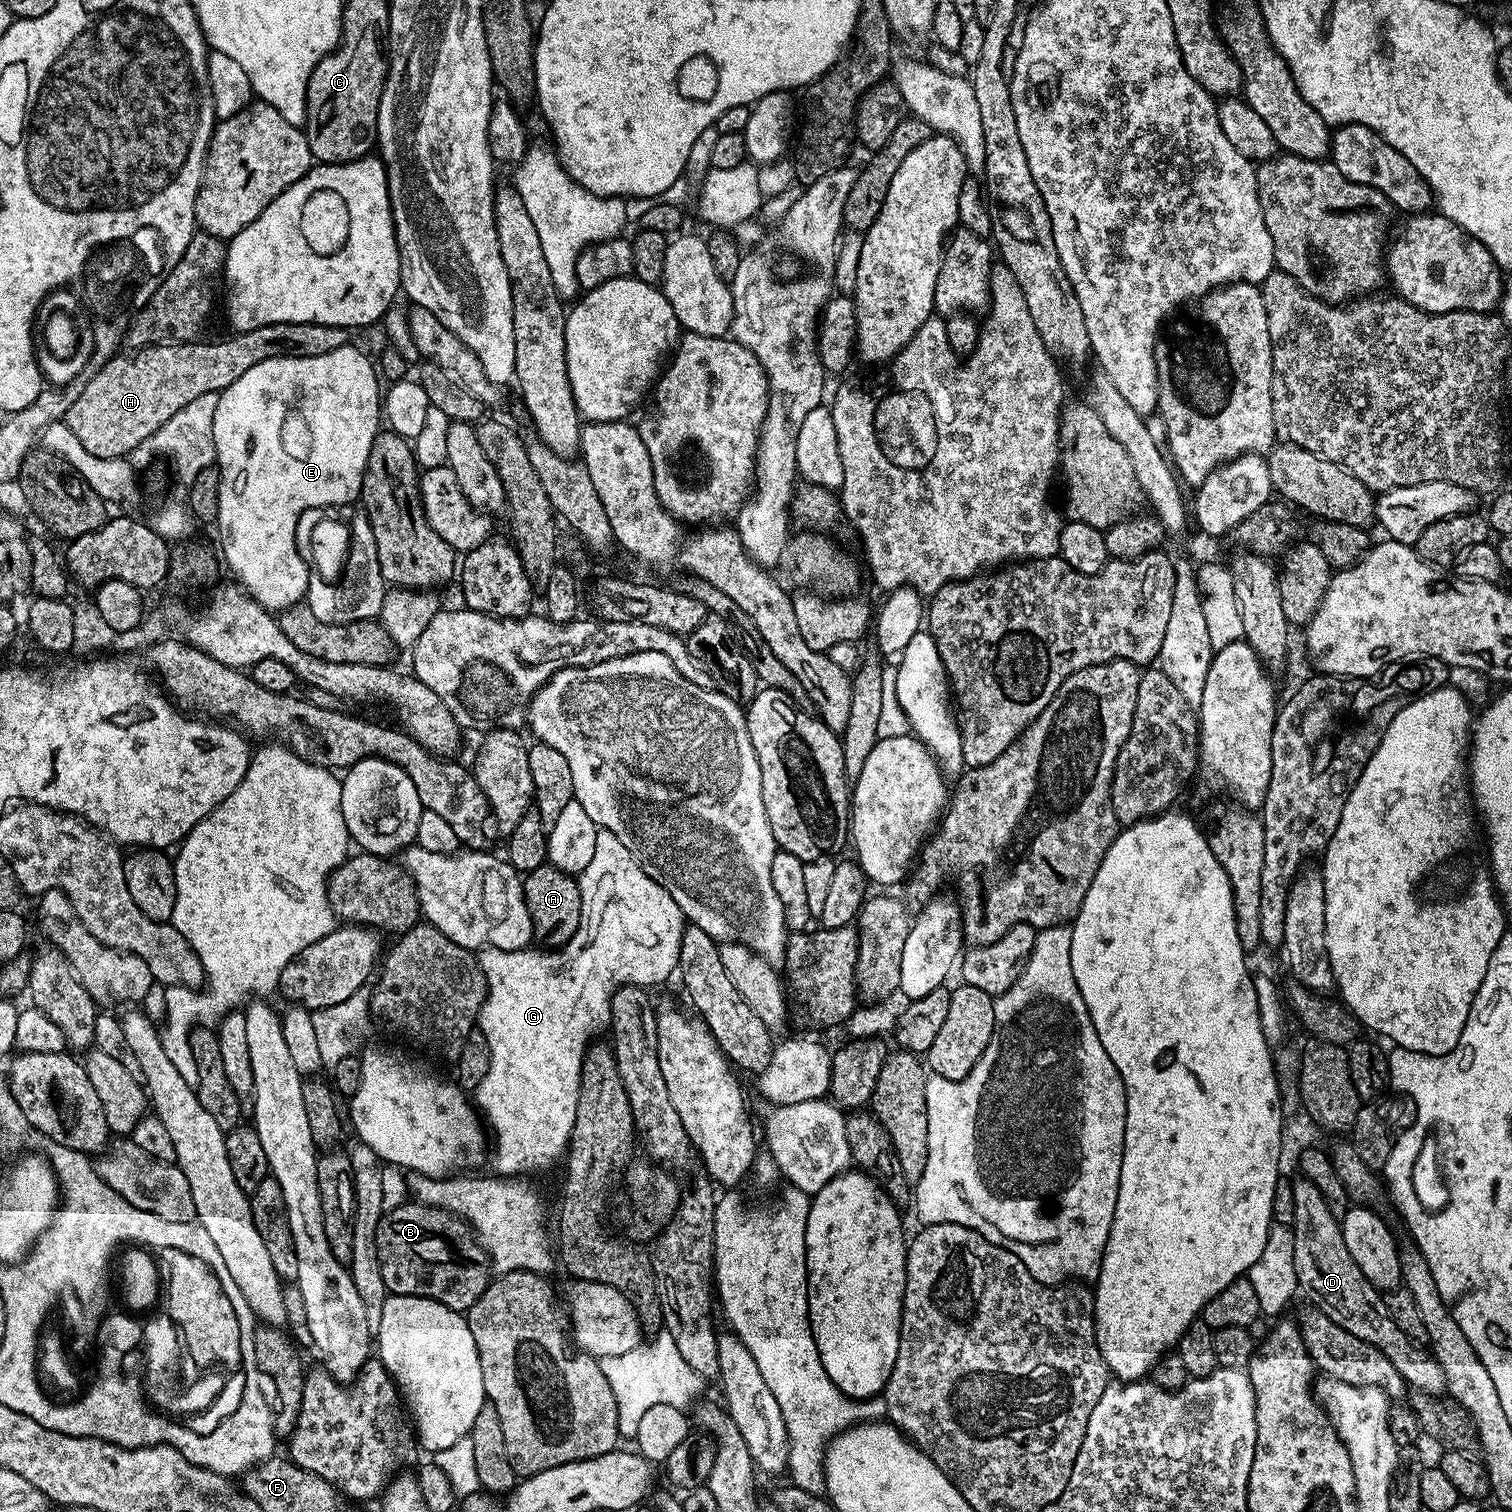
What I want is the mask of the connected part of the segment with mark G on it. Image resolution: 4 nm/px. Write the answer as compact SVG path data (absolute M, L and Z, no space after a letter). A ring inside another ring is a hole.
M597 831L594 858L590 858L590 866L586 866L586 870L579 873L578 879L582 894L582 918L578 922L578 930L574 930L574 938L570 938L570 942L566 942L564 947L555 950L540 950L544 952L532 952L533 950L507 952L487 947L478 956L488 983L488 996L480 1011L478 1031L483 1034L490 1046L490 1070L486 1070L486 1078L482 1078L482 1082L474 1090L474 1104L482 1113L491 1135L492 1132L496 1135L496 1157L493 1158L492 1164L496 1167L493 1169L501 1176L518 1176L540 1172L543 1168L550 1167L559 1156L561 1159L565 1155L568 1142L572 1139L574 1114L578 1110L578 1090L582 1082L584 1055L588 1053L590 1041L599 1037L596 1035L603 1028L605 1031L612 1023L612 1011L610 1010L612 993L618 991L623 984L638 984L642 988L651 989L652 984L660 984L663 980L670 979L672 972L674 976L680 966L680 947L682 946L682 934L686 927L684 912L678 906L678 902L674 902L671 894L661 884L654 882L654 878L650 878L650 874L646 874L646 870L642 870L642 866L630 854L630 850L622 842L622 838L618 838L613 832Z

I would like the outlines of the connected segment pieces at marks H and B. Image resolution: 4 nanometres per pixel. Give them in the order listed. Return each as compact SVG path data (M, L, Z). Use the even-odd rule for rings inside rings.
M278 322L270 326L258 326L258 330L238 332L229 335L229 340L220 340L217 344L150 344L146 348L129 351L129 356L117 354L94 378L90 378L86 390L79 395L78 402L66 411L64 423L74 430L78 442L90 450L90 454L98 454L98 458L128 458L139 444L147 445L153 434L178 411L182 410L194 398L207 392L222 393L228 389L246 370L258 366L266 358L282 358L297 356L298 358L318 358L318 354L330 354L330 350L338 350L350 343L349 329L315 324L314 322Z
M407 1203L397 1208L389 1207L377 1227L378 1262L381 1263L382 1279L387 1291L394 1296L425 1296L453 1308L455 1312L467 1313L488 1289L488 1281L493 1279L489 1256L471 1225L460 1216L432 1205Z

